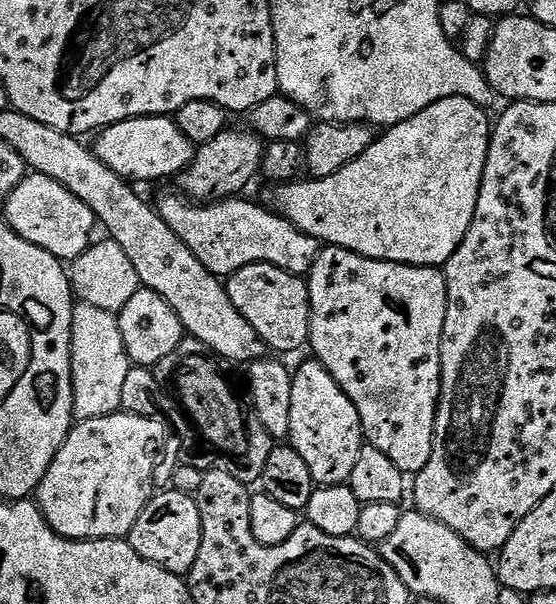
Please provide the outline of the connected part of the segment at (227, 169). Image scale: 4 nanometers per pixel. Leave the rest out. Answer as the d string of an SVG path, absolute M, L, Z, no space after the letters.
M229 129L218 133L214 141L206 141L196 147L192 164L178 176L181 187L179 190L189 200L201 205L239 196L251 185L252 178L260 175L260 162L264 156L265 146L265 140L251 129L245 129L245 131Z

